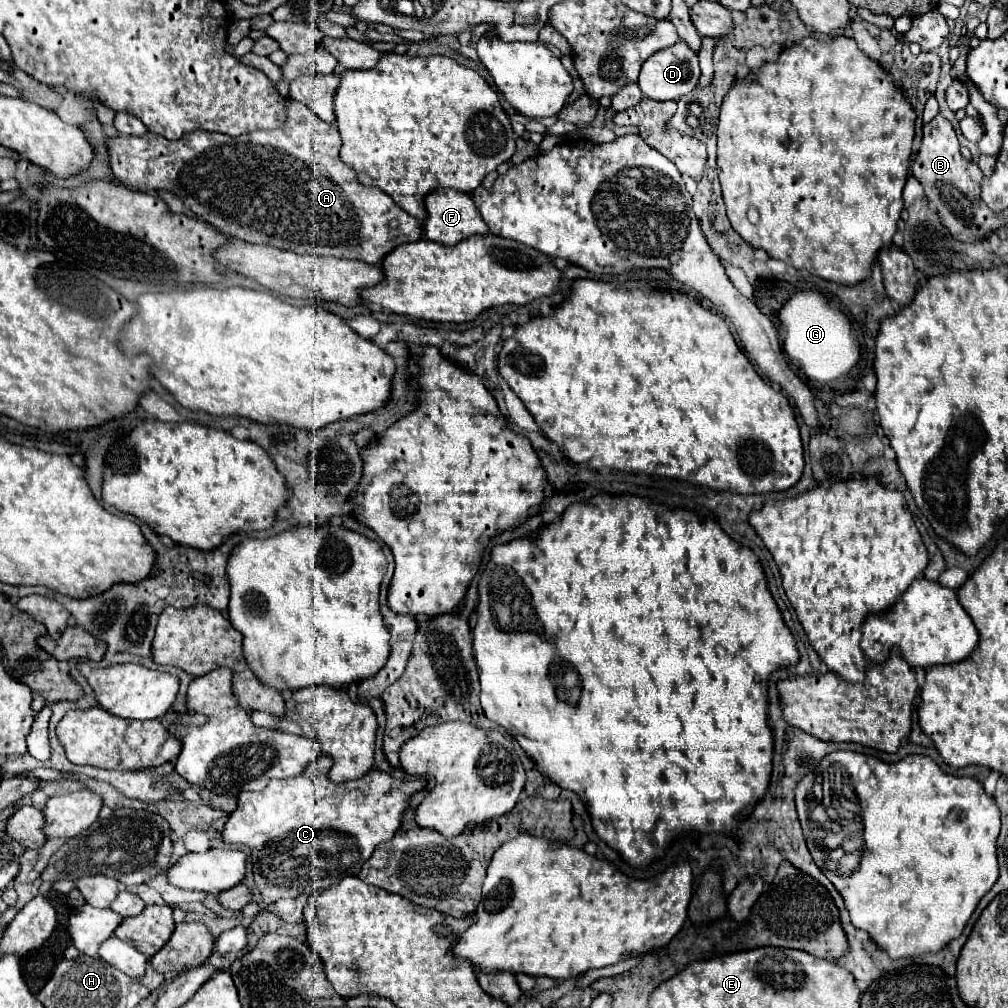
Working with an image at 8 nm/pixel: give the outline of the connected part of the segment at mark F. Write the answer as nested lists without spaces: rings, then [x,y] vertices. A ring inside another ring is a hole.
[[[437,188],[435,192],[429,192],[425,196],[425,208],[427,208],[427,220],[423,222],[423,234],[433,242],[439,242],[443,246],[455,246],[457,242],[461,242],[471,234],[487,234],[487,224],[479,216],[471,196],[465,192]]]

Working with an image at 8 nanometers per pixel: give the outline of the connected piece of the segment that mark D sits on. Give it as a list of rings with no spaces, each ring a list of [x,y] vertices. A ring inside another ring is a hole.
[[[679,40],[679,44],[673,44],[671,48],[663,48],[663,52],[655,52],[655,56],[649,56],[647,62],[643,64],[639,80],[637,80],[643,96],[647,96],[651,100],[681,98],[681,96],[689,94],[691,90],[695,90],[697,82],[699,82],[697,54],[691,52],[691,48],[687,48],[687,44],[683,44],[683,40]]]

